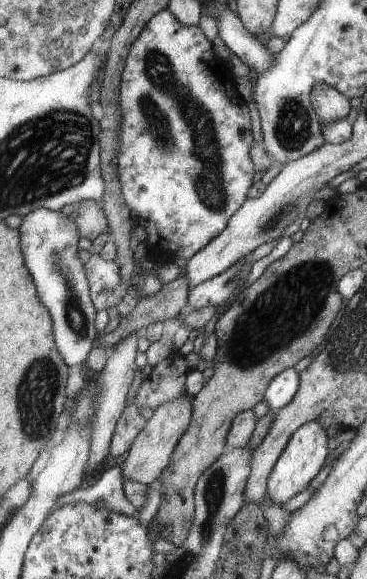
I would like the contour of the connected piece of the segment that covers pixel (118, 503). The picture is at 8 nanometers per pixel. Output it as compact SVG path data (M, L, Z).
M121 459L117 461L114 467L106 469L97 481L94 481L90 487L80 489L79 487L72 492L65 493L57 499L52 510L59 508L64 504L82 502L85 504L95 504L102 501L103 508L111 512L121 513L125 516L134 516L137 511L135 507L125 498L121 478Z

